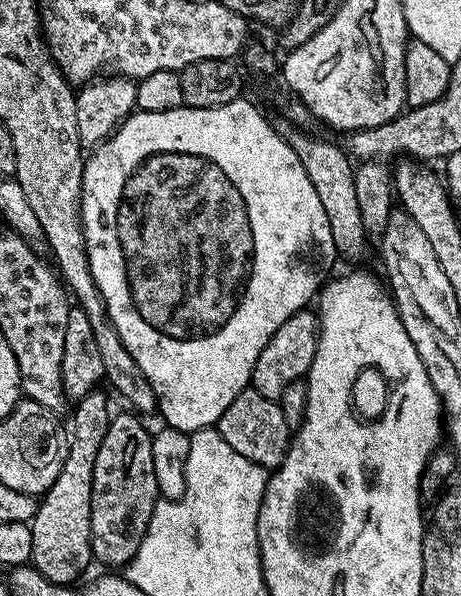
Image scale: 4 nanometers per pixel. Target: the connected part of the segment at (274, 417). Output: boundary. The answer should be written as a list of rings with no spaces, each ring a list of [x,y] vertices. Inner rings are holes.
[[[252,386],[244,388],[235,398],[235,402],[231,402],[227,410],[223,410],[215,427],[227,446],[232,446],[236,452],[243,454],[243,458],[266,470],[280,466],[285,451],[289,449],[291,429],[284,420],[280,403],[271,398],[263,398],[263,394],[256,392]]]

